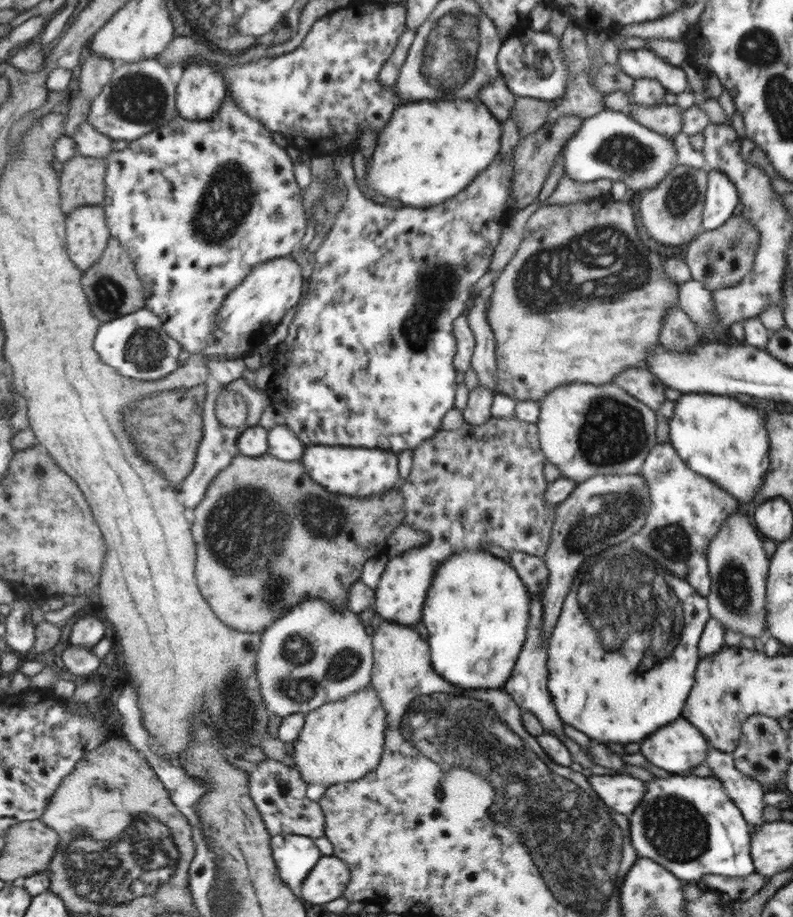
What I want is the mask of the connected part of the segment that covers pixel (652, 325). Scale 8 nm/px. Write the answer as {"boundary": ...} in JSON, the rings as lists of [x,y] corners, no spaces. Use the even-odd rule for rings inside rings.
{"boundary":[[[603,196],[591,200],[587,204],[556,203],[539,205],[526,219],[523,238],[507,261],[503,270],[495,275],[492,290],[487,295],[487,320],[495,334],[496,348],[496,384],[494,392],[507,395],[517,401],[540,401],[555,387],[569,383],[587,383],[600,385],[609,383],[616,375],[629,367],[643,368],[648,360],[650,350],[659,345],[660,328],[663,326],[665,313],[676,306],[678,285],[661,270],[661,258],[649,252],[637,238],[631,208],[623,204],[625,200],[605,202]],[[615,226],[605,246],[597,246],[599,242],[583,242],[577,240],[589,228]],[[559,246],[559,274],[567,276],[567,262],[577,260],[589,268],[597,266],[597,298],[593,300],[577,300],[571,304],[557,304],[553,310],[537,314],[513,298],[513,276],[519,276],[519,270],[527,264],[529,256]]]}

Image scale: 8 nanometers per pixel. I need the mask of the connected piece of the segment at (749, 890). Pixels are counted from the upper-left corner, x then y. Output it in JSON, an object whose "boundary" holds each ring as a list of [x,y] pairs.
{"boundary":[[[754,871],[746,878],[733,878],[721,875],[705,875],[699,879],[707,889],[716,889],[724,896],[737,901],[744,901],[753,896],[769,879],[769,876],[761,876]]]}

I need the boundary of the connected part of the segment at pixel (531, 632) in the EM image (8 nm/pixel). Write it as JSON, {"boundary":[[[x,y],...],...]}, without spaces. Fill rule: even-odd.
{"boundary":[[[531,594],[529,603],[529,624],[527,624],[525,640],[517,661],[513,665],[511,676],[507,679],[504,686],[501,688],[505,691],[522,711],[529,711],[537,717],[540,725],[545,732],[554,737],[563,736],[561,730],[561,720],[557,718],[553,704],[551,704],[551,692],[547,685],[547,669],[545,668],[545,648],[537,646],[537,644],[545,644],[544,636],[542,636],[542,622],[541,622],[541,599],[539,594]]]}

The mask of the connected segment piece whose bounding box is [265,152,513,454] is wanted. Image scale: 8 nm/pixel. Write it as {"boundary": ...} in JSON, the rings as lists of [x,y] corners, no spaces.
{"boundary":[[[340,152],[339,154],[333,156],[334,169],[337,170],[343,180],[343,184],[347,189],[347,197],[342,209],[336,215],[333,226],[329,231],[327,231],[327,237],[314,252],[315,263],[312,269],[312,274],[309,278],[307,295],[303,301],[301,301],[299,307],[297,307],[297,310],[295,310],[295,316],[292,323],[288,327],[288,334],[285,340],[276,347],[273,362],[276,373],[274,374],[273,380],[268,384],[269,388],[265,390],[271,397],[272,405],[286,418],[286,425],[293,430],[295,434],[297,434],[306,446],[315,444],[351,447],[363,446],[363,448],[381,448],[381,450],[389,451],[393,450],[394,453],[399,454],[407,449],[416,449],[421,443],[432,439],[433,436],[435,436],[442,429],[444,418],[450,411],[455,409],[455,390],[457,390],[458,385],[458,370],[455,370],[456,364],[454,363],[454,359],[457,354],[457,339],[454,324],[461,317],[461,314],[463,314],[463,310],[465,310],[465,302],[467,302],[467,300],[469,300],[469,296],[471,296],[471,284],[473,284],[479,276],[483,276],[483,274],[487,272],[487,266],[489,266],[489,261],[491,260],[491,253],[493,252],[495,246],[497,246],[501,226],[503,226],[503,224],[499,224],[499,222],[501,222],[501,218],[503,218],[503,214],[501,214],[501,206],[503,206],[505,199],[508,197],[508,188],[511,185],[511,178],[513,178],[513,166],[510,163],[511,157],[512,153],[508,159],[502,159],[502,156],[496,156],[496,158],[489,163],[488,168],[485,168],[485,171],[482,171],[480,175],[472,181],[472,183],[465,187],[463,191],[460,191],[457,196],[454,196],[452,199],[447,199],[443,204],[431,208],[413,208],[392,204],[379,204],[373,202],[371,199],[367,199],[365,194],[363,194],[363,192],[361,192],[356,185],[355,170],[353,170],[353,162],[351,161],[353,160],[353,156],[351,155],[351,152]]]}

